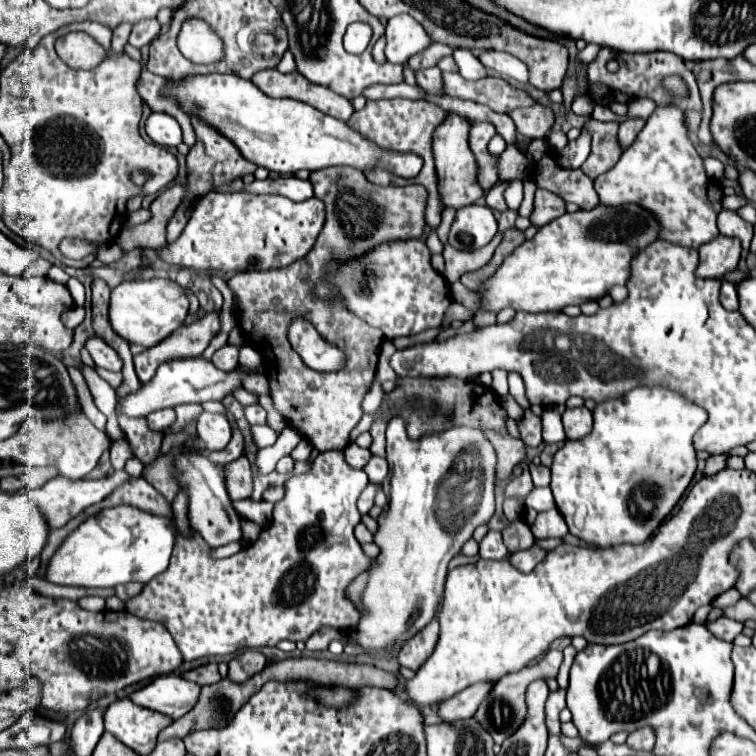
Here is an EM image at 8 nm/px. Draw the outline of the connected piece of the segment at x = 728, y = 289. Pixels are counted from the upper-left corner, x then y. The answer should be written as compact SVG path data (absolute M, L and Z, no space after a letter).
M722 282L722 290L720 290L720 302L726 310L738 310L738 292L736 292L736 284L732 282Z

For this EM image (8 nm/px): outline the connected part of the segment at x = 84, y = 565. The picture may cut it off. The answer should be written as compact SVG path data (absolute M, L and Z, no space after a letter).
M134 506L106 508L90 516L64 540L44 578L54 584L86 588L114 588L128 582L148 584L168 568L174 542L174 520L170 516L158 516Z

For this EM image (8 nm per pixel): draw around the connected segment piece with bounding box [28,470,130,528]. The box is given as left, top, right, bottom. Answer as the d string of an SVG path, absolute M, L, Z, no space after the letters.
M118 470L106 478L100 478L100 480L66 480L62 476L56 476L56 478L48 480L42 488L28 490L28 494L42 508L50 528L62 528L68 520L76 518L84 508L102 502L106 496L110 496L118 486L122 486L128 480L130 480L130 476L126 474L126 470Z

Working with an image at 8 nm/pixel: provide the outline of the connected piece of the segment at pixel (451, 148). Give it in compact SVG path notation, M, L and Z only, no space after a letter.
M450 112L444 124L440 124L438 130L434 132L434 144L432 144L442 202L444 206L452 206L456 210L474 204L484 194L484 190L476 182L476 160L472 150L468 148L468 130L470 130L470 120Z

